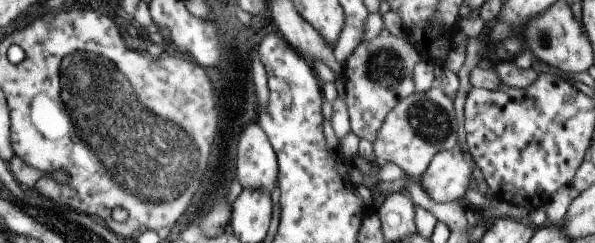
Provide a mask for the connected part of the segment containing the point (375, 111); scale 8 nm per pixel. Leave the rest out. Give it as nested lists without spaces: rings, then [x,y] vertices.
[[[385,29],[374,39],[360,42],[345,59],[341,73],[344,81],[349,129],[358,139],[375,141],[385,115],[399,101],[413,94],[412,69],[424,58],[404,36],[394,37]]]

